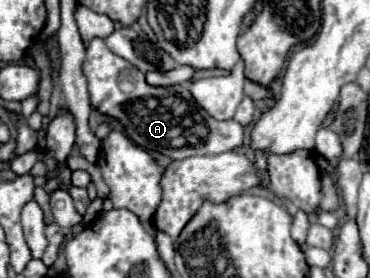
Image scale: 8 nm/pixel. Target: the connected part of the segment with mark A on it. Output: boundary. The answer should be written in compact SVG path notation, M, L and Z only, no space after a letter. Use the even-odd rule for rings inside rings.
M93 39L87 43L83 71L89 81L91 105L101 113L119 119L129 139L133 139L139 147L163 153L171 159L185 159L191 155L217 155L233 151L243 143L243 127L237 121L217 121L207 115L185 85L173 85L169 89L151 87L145 83L145 73L139 73L141 81L125 77L127 67L131 65L109 51L103 39ZM185 117L187 125L183 121Z

